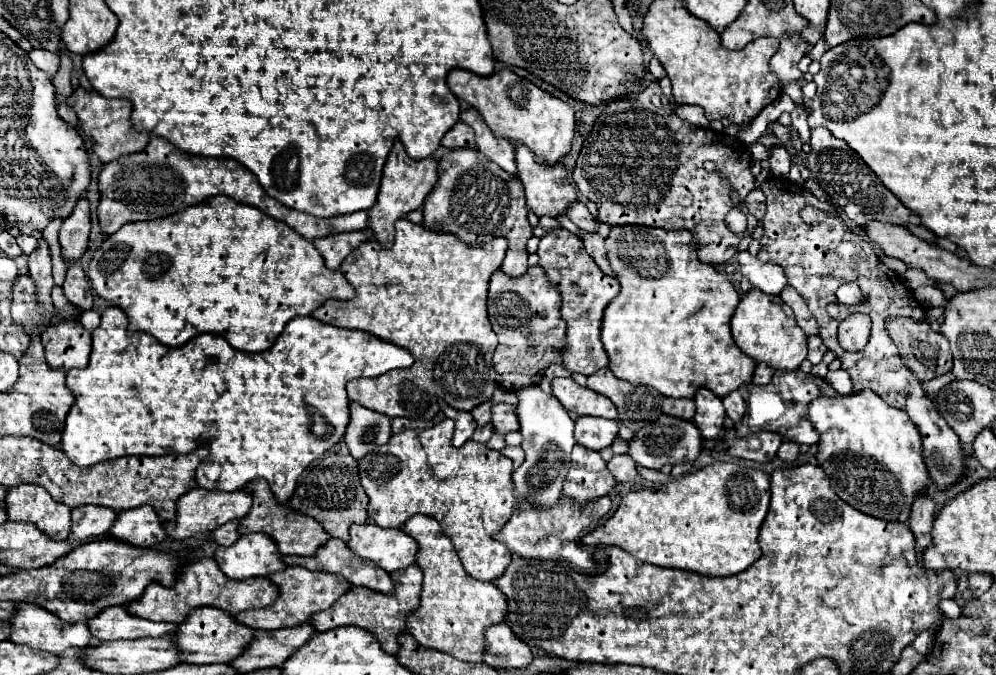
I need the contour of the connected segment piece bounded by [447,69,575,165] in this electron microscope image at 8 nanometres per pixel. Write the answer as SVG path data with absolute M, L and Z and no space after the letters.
M453 69L447 77L449 89L475 107L485 123L495 135L509 141L519 141L527 145L539 163L553 165L571 149L571 139L575 133L575 111L569 103L553 97L531 81L515 75L511 69L501 69L489 77L479 77L465 69Z

